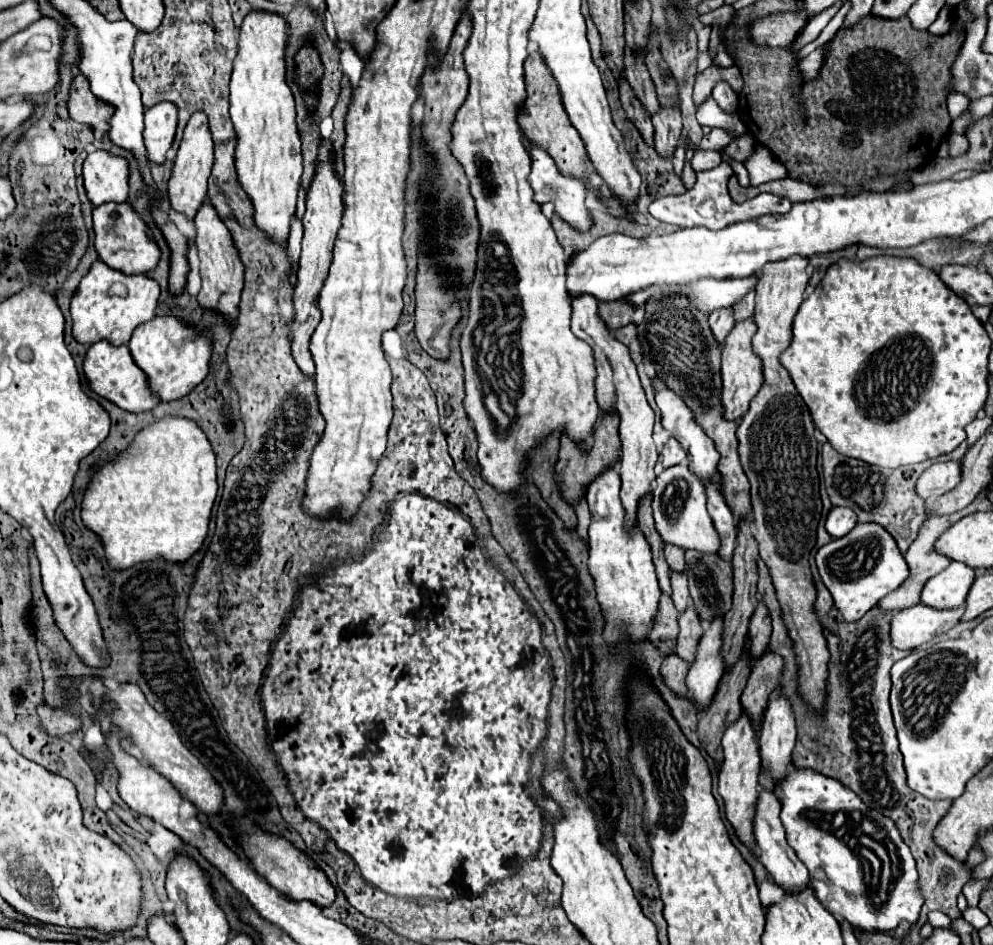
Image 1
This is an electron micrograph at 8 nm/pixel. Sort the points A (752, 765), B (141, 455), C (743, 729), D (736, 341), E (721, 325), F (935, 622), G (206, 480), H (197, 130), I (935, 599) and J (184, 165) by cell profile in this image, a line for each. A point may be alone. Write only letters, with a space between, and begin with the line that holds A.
A C
B G
D
E
F
H J
I

